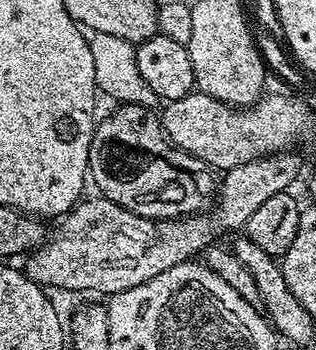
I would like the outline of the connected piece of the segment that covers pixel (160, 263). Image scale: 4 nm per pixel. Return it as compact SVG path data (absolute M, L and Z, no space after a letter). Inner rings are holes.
M293 151L277 152L274 156L261 156L259 160L244 162L244 166L236 166L221 177L220 187L212 207L205 214L179 216L177 220L153 220L140 214L132 214L132 210L124 210L116 202L105 198L89 200L83 198L73 209L61 217L58 233L51 235L46 243L29 253L24 260L24 271L28 279L47 289L63 288L66 292L103 292L106 298L115 296L117 292L132 290L132 286L140 286L148 282L148 278L156 278L156 274L164 274L164 270L172 270L172 266L193 261L204 249L211 247L221 232L234 232L245 229L248 218L272 194L287 191L290 183L298 176L298 160Z

